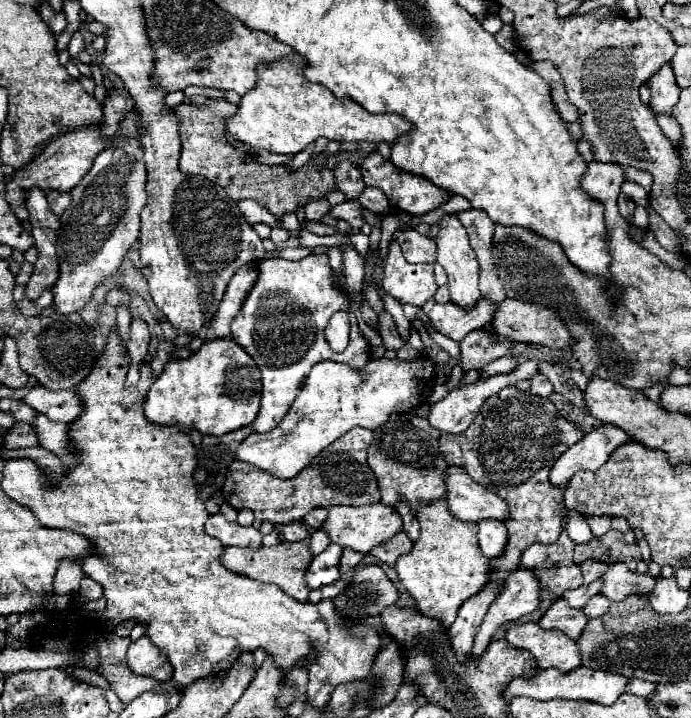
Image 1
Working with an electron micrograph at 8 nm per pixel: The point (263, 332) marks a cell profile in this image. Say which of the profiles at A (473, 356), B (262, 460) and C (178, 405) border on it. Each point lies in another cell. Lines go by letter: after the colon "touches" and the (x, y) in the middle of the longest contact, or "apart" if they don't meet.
A: apart
B: touches (304, 383)
C: touches (258, 370)

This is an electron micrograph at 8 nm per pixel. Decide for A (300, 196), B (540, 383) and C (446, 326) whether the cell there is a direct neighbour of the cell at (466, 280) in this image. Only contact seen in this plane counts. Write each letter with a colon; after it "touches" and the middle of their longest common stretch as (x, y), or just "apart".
A: apart
B: apart
C: touches (465, 308)

